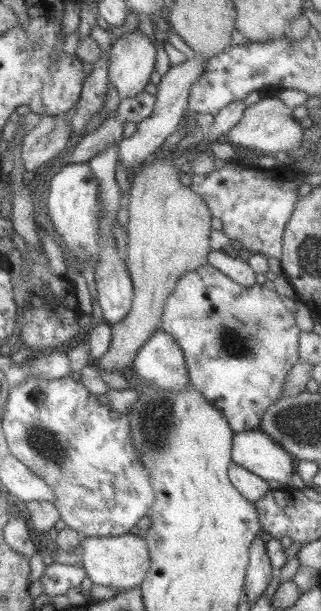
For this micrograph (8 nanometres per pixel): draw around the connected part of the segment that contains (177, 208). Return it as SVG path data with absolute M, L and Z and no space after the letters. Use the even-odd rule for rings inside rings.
M174 153L148 160L130 177L129 204L127 206L127 243L126 267L129 267L133 286L131 307L121 321L111 325L111 339L108 348L101 357L95 360L96 369L106 372L121 373L123 368L130 365L138 349L159 329L163 306L168 295L174 290L175 282L186 272L194 271L207 264L207 254L210 252L208 233L211 229L211 214L204 202L190 188L179 181L179 171L174 169Z

